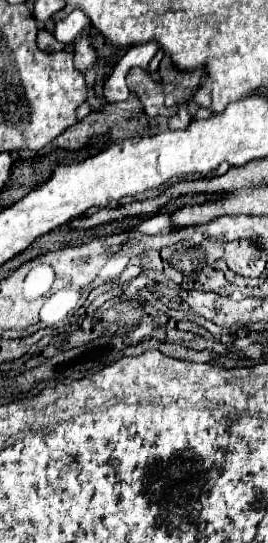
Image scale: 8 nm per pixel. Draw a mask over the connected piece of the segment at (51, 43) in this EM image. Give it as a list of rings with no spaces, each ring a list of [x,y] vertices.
[[[41,30],[41,32],[39,32],[37,42],[39,42],[39,48],[43,48],[45,52],[47,52],[47,50],[49,50],[49,52],[57,52],[57,50],[63,50],[63,48],[65,48],[65,44],[57,42],[57,40],[53,38],[53,34],[47,32],[47,30]]]

